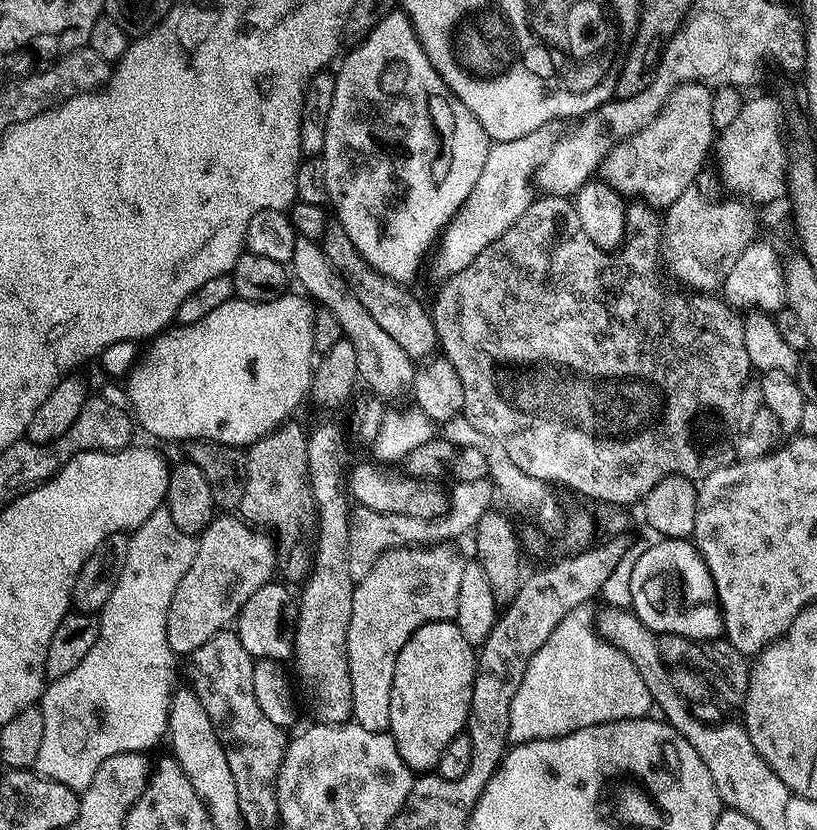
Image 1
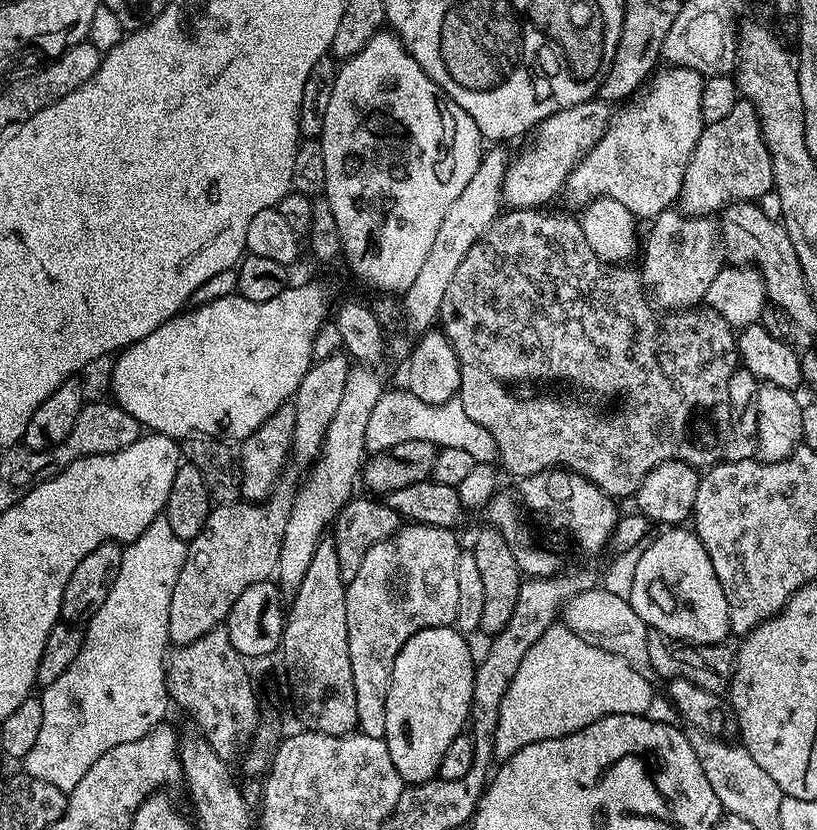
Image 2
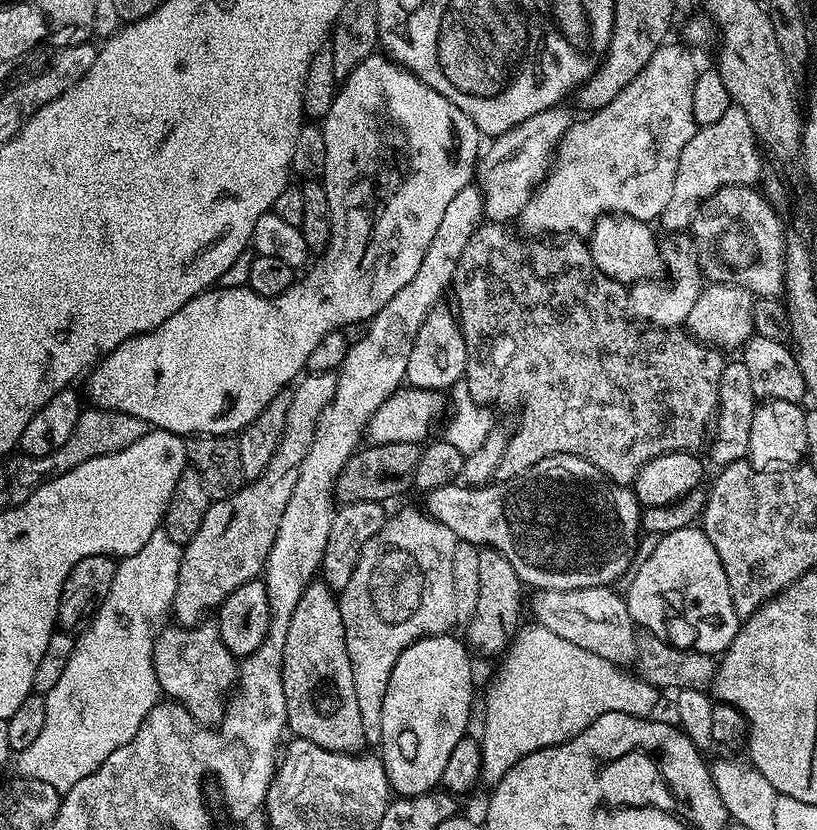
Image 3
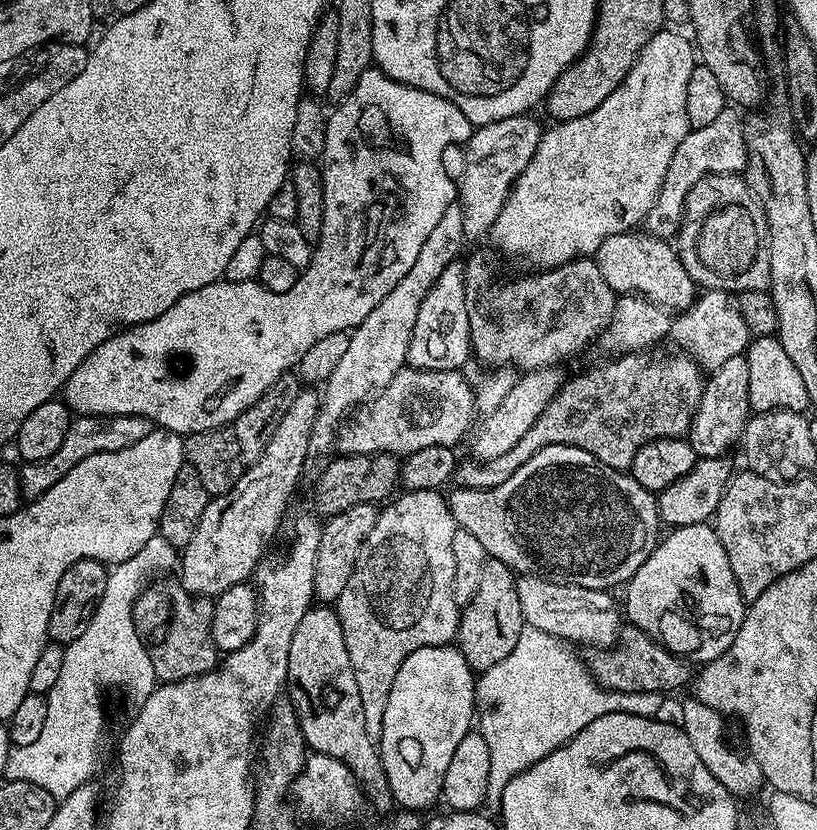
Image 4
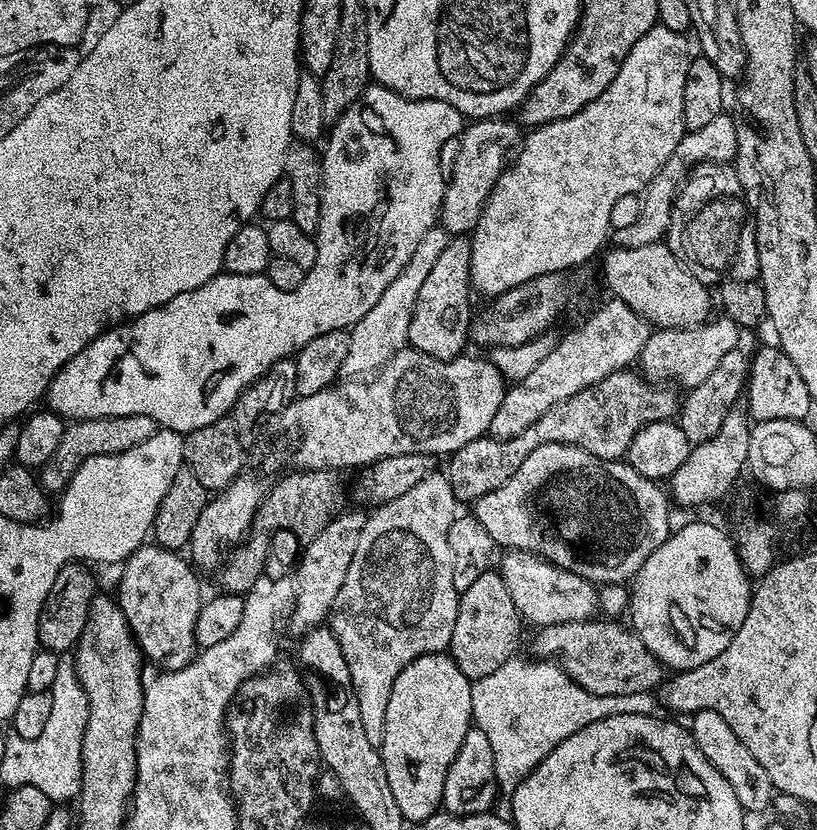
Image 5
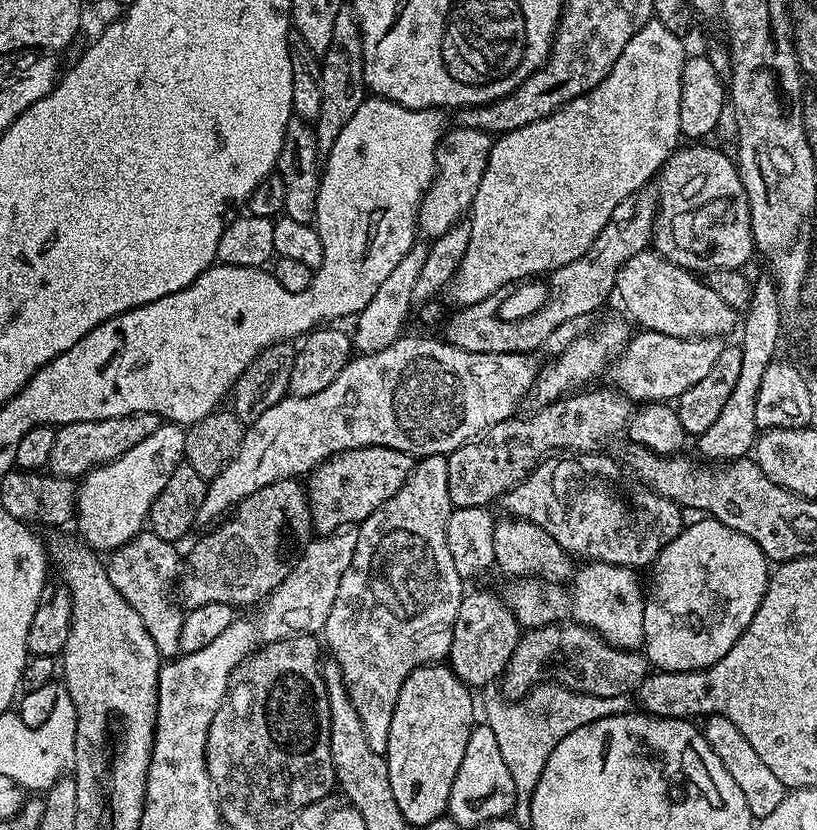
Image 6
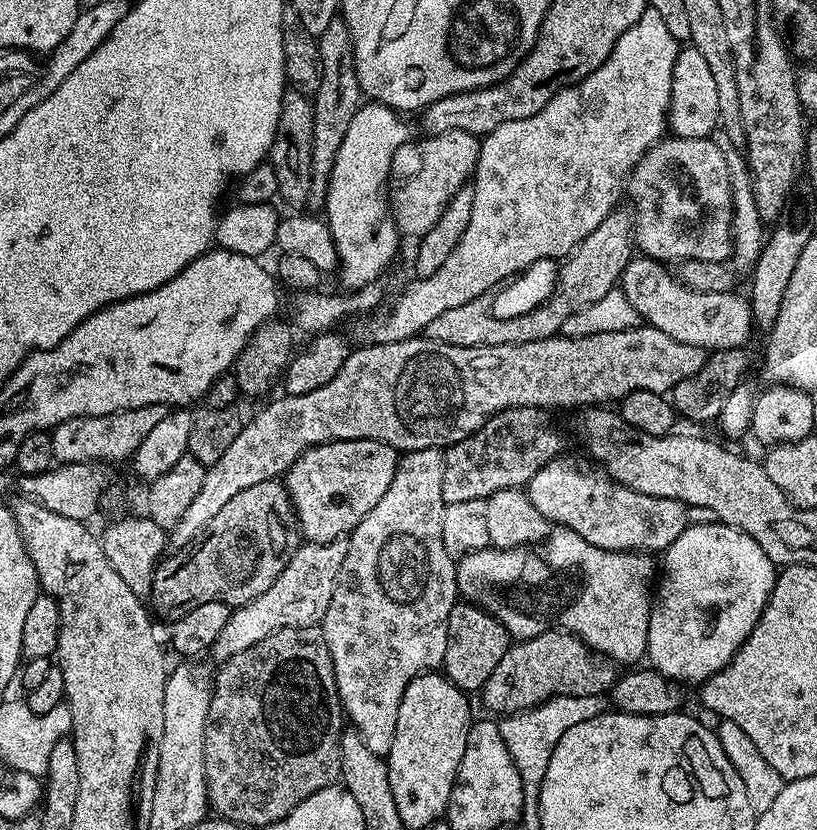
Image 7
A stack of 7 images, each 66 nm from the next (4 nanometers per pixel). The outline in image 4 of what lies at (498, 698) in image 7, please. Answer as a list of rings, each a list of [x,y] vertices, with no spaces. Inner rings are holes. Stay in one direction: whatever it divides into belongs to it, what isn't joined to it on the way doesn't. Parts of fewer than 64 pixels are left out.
[[[624,626],[620,629],[619,637],[611,648],[587,649],[586,663],[588,672],[604,688],[615,692],[659,692],[669,694],[675,688],[691,681],[694,676],[689,661],[675,656],[666,650],[660,641],[648,636],[642,629],[635,626]]]

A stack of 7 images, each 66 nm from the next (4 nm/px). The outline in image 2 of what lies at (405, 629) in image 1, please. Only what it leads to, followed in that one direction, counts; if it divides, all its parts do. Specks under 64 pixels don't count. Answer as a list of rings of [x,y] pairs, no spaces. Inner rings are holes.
[[[405,523],[396,535],[372,544],[358,568],[358,574],[347,581],[346,634],[350,642],[350,670],[354,670],[354,699],[358,701],[356,727],[365,736],[383,740],[386,734],[386,694],[390,690],[390,674],[394,674],[394,658],[398,658],[398,650],[402,650],[414,634],[427,628],[447,628],[456,619],[458,581],[454,569],[462,551],[456,534],[451,528]]]

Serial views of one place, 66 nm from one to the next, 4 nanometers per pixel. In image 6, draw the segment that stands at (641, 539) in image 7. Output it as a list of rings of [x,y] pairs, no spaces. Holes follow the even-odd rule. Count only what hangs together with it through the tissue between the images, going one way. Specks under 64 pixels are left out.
[[[605,453],[556,454],[541,459],[529,471],[524,481],[515,484],[502,497],[509,517],[523,518],[537,524],[563,551],[580,560],[624,567],[647,567],[684,528],[683,511],[672,500],[650,491],[644,484],[628,475],[625,469]]]

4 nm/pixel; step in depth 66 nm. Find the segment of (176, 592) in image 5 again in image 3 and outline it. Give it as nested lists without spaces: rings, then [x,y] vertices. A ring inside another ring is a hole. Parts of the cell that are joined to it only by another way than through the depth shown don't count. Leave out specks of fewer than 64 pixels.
[[[205,619],[195,628],[181,630],[179,627],[172,626],[169,632],[161,631],[154,642],[152,661],[160,691],[169,701],[181,704],[200,724],[219,725],[220,721],[224,719],[226,701],[238,683],[238,660],[237,657],[230,654],[230,650],[226,650],[215,619]]]

